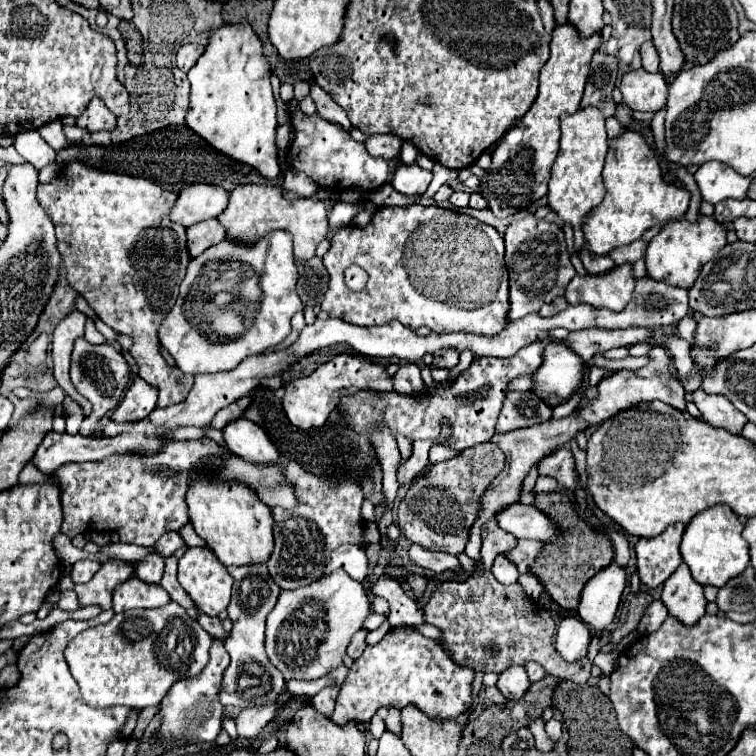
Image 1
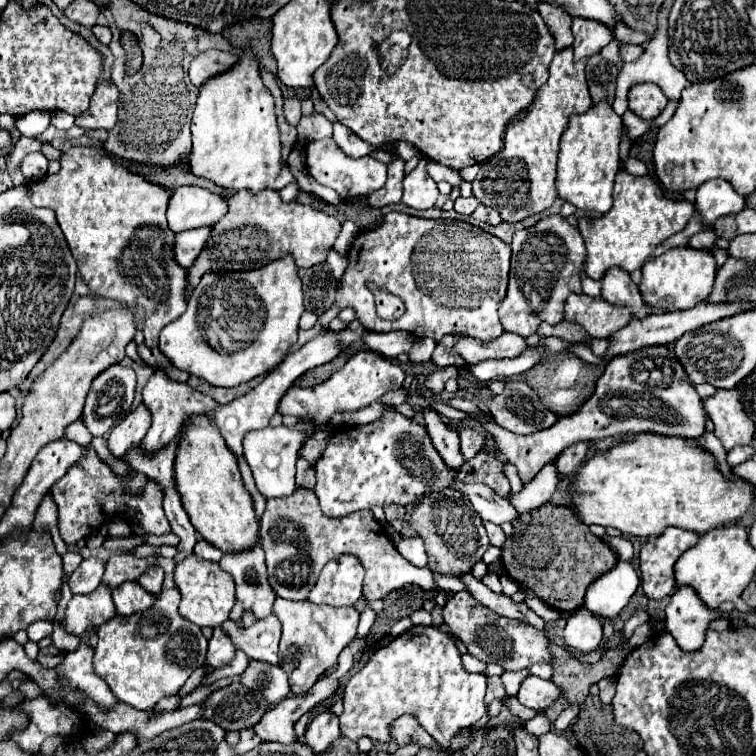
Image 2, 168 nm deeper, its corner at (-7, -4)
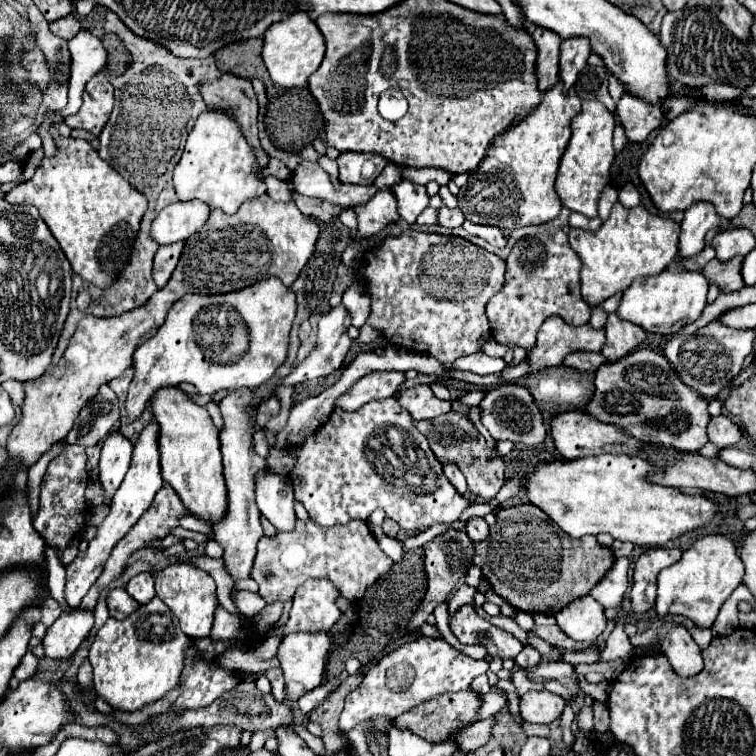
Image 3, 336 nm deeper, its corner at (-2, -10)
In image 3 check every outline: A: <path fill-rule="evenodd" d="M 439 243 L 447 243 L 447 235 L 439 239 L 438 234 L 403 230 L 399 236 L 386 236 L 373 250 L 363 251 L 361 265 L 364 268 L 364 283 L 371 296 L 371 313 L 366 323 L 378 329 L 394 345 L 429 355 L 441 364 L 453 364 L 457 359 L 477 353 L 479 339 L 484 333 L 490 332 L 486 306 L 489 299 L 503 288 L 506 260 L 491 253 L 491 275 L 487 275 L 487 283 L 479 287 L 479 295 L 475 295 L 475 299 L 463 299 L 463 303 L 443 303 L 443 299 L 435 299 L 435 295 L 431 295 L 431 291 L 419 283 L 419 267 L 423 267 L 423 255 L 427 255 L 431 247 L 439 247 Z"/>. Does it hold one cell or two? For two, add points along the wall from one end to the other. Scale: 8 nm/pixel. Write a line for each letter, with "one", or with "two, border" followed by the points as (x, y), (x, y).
A: one

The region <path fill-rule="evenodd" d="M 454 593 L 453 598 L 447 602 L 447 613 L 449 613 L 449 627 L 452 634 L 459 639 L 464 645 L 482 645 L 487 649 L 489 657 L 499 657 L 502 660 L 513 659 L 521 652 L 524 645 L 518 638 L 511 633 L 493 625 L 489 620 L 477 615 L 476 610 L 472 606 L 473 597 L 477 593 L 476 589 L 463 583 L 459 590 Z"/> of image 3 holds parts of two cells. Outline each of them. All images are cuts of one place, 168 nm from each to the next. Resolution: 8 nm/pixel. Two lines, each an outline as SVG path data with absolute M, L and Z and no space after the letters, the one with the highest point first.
M463 583L459 590L454 593L453 598L447 602L447 613L449 613L449 620L453 618L456 611L459 611L463 605L473 604L473 597L477 593L476 589Z
M472 604L460 607L449 622L452 634L464 645L482 645L489 657L515 660L524 647L522 642L475 611Z

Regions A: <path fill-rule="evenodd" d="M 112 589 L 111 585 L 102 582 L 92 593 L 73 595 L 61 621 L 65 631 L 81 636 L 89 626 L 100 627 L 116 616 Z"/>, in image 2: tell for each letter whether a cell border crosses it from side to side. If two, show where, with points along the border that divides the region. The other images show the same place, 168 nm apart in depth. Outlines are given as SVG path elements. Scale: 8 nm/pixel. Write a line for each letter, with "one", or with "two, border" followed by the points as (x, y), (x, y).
A: one

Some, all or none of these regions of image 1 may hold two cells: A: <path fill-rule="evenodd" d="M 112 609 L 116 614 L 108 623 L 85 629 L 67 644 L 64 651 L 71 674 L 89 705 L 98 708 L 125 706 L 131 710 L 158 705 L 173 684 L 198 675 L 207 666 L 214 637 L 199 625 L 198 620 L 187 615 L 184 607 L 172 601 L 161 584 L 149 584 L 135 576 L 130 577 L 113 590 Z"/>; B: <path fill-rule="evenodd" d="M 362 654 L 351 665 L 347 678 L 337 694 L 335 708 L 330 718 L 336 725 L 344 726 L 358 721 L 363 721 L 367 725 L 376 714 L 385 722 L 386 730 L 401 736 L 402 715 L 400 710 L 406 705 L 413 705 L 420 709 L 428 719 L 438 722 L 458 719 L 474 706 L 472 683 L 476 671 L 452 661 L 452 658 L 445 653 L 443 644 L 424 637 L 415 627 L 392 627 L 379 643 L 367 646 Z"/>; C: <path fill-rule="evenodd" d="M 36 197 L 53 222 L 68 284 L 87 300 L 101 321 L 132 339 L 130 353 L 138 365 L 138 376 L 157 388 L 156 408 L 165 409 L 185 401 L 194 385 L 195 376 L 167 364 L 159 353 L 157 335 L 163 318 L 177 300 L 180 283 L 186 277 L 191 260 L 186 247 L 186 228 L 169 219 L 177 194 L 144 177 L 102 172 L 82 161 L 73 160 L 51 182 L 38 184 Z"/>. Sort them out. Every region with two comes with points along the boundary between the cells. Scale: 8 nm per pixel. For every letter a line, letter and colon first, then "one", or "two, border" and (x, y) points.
A: two, border (171, 601), (163, 606), (126, 609), (116, 614)
B: two, border (399, 710), (395, 706), (384, 705), (376, 713)
C: one

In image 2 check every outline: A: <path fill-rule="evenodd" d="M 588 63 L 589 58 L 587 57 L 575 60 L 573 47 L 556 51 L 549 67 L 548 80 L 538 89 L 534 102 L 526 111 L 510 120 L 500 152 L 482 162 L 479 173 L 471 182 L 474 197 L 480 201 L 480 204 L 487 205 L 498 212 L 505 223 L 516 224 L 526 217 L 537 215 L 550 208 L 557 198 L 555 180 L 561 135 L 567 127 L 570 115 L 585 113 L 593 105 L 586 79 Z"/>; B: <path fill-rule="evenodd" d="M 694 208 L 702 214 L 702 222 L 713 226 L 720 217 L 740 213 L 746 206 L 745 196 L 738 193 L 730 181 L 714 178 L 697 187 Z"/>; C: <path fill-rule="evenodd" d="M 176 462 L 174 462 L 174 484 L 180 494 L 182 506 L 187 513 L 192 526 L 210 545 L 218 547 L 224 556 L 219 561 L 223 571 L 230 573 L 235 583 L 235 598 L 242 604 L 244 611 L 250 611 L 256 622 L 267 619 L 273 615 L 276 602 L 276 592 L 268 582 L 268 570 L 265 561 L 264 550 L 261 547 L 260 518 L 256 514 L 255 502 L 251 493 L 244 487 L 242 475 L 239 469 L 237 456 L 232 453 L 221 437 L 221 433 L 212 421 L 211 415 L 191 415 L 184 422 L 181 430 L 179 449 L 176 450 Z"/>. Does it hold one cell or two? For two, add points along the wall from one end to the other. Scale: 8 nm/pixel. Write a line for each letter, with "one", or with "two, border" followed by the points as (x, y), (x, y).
A: one
B: one
C: two, border (259, 543), (247, 551), (224, 554)

